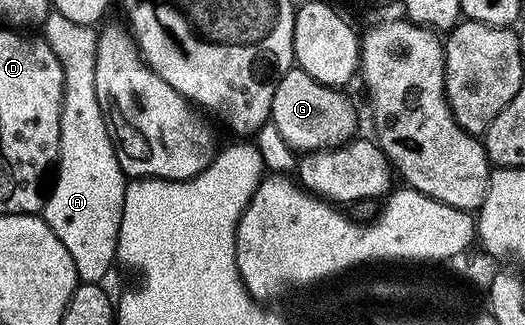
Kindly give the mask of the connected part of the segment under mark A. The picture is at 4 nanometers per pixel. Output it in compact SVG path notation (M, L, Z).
M58 16L56 22L44 32L44 38L62 63L66 93L62 97L56 175L40 215L56 238L64 242L64 250L72 254L79 279L88 284L103 283L118 255L118 231L128 177L114 150L105 111L96 98L98 32L89 24L72 22L72 18Z

